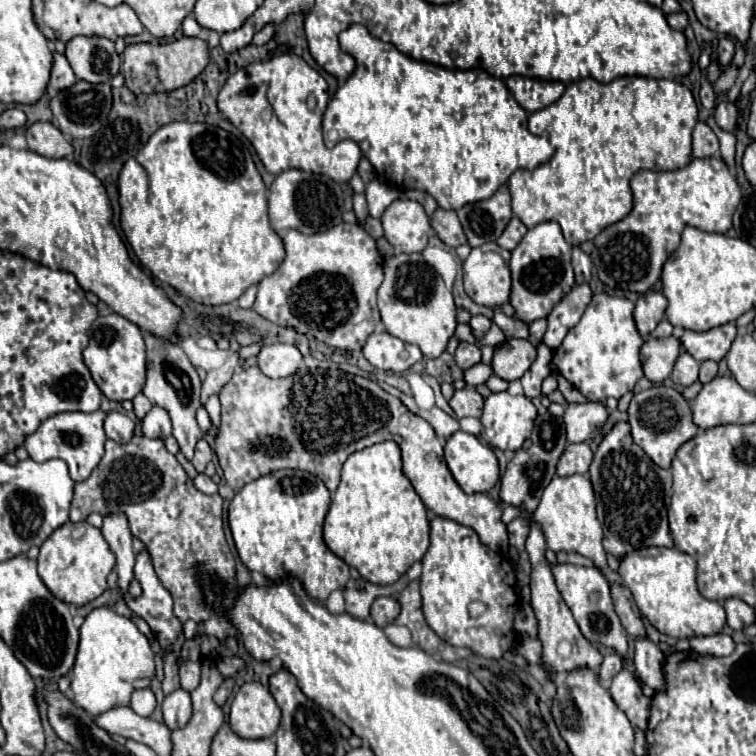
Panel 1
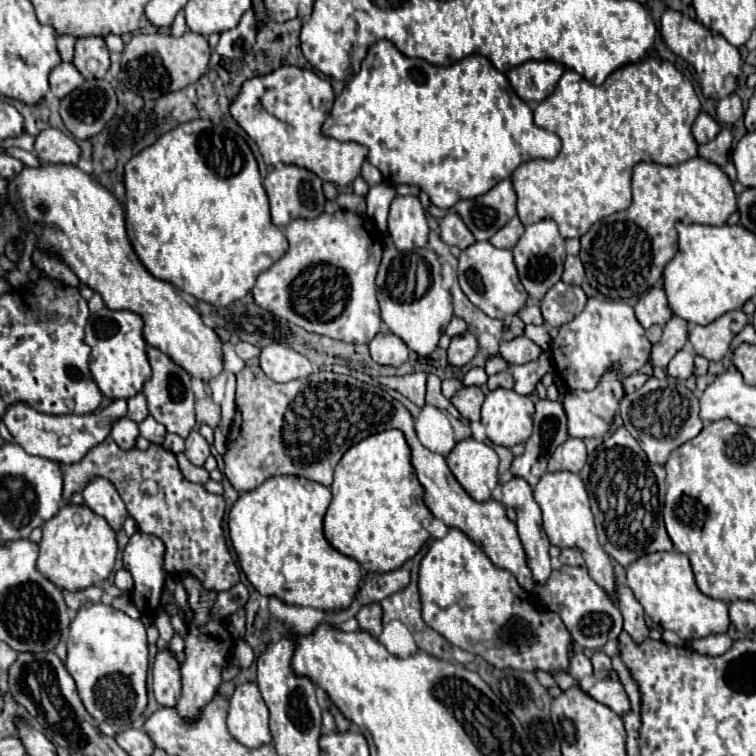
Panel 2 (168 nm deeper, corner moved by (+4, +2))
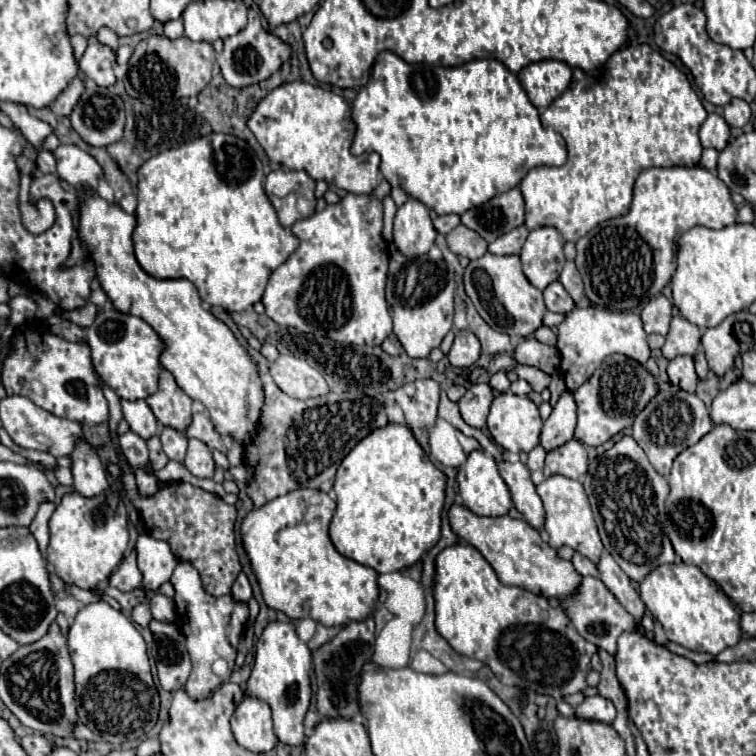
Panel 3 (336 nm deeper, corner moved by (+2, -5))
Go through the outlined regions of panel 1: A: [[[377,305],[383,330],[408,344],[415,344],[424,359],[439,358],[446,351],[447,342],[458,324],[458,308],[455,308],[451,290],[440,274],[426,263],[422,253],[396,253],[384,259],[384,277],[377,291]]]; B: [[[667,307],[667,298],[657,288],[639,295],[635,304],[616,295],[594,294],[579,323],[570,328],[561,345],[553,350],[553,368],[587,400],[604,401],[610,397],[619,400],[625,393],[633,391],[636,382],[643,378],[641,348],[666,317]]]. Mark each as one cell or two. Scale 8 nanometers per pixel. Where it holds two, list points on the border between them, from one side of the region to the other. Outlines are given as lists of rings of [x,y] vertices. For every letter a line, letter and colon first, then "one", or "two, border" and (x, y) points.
A: one
B: two, border (634, 304), (632, 313), (634, 324), (645, 339)

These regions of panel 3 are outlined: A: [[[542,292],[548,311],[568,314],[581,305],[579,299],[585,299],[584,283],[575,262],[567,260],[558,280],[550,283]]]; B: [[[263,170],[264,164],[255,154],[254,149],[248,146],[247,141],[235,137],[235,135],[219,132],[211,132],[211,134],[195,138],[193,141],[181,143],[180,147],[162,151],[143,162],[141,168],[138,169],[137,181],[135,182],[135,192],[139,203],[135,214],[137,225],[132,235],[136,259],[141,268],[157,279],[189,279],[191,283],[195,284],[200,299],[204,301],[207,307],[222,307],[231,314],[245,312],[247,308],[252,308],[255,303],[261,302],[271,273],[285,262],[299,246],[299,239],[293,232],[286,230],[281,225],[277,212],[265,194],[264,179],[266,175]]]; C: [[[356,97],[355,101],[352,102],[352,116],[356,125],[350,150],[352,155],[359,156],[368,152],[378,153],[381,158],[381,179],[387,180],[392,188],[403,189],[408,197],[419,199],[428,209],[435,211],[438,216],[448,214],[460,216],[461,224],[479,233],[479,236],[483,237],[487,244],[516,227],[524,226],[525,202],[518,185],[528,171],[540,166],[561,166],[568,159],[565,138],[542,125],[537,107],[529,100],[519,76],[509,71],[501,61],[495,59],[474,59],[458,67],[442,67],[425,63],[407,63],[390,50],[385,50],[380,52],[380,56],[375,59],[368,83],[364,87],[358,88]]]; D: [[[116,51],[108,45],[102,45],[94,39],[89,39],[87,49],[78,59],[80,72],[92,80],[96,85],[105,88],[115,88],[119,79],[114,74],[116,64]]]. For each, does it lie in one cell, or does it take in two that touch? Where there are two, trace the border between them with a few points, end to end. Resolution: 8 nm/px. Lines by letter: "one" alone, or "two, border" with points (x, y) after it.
A: two, border (557, 280), (570, 298), (577, 304)
B: one
C: two, border (517, 186), (500, 192), (478, 206), (468, 208), (459, 215)
D: one

